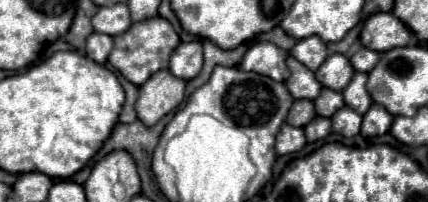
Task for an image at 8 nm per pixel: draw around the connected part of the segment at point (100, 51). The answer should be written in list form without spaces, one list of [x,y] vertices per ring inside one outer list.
[[[92,33],[88,39],[86,39],[86,55],[88,59],[104,65],[108,61],[108,55],[112,51],[112,39],[110,35],[98,35],[98,33]]]

